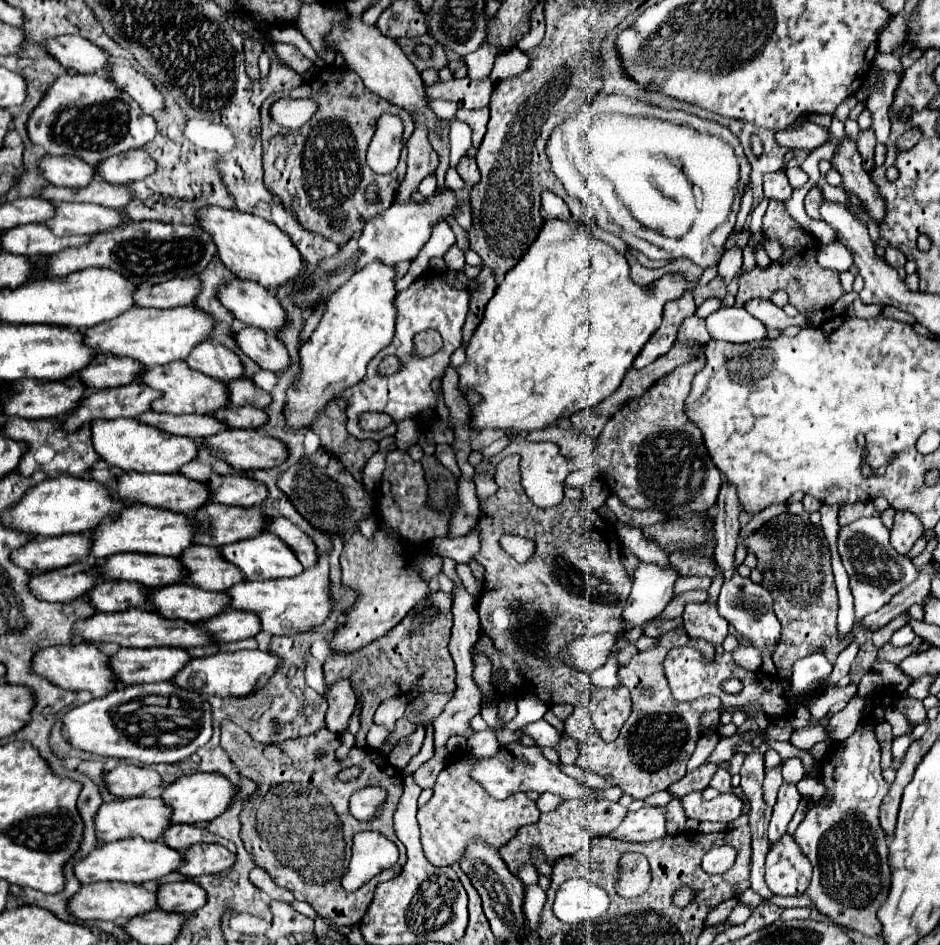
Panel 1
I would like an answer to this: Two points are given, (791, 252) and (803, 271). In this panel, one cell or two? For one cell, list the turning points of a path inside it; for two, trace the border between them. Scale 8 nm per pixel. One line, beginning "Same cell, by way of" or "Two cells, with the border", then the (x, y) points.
Same cell, by way of (798, 261)

